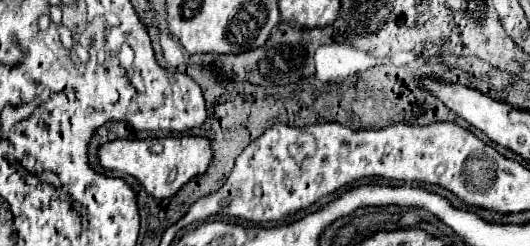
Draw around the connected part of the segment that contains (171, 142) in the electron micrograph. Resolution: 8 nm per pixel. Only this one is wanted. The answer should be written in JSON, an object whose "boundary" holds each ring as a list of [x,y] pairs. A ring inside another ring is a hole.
{"boundary":[[[166,136],[166,138],[146,138],[146,140],[114,140],[100,148],[100,164],[106,170],[118,170],[124,174],[130,174],[140,180],[144,190],[162,200],[174,196],[188,180],[192,180],[198,174],[204,174],[208,170],[208,164],[212,160],[210,142],[206,138],[198,136]],[[154,140],[162,140],[162,152],[154,154],[150,152],[150,144]]]}

